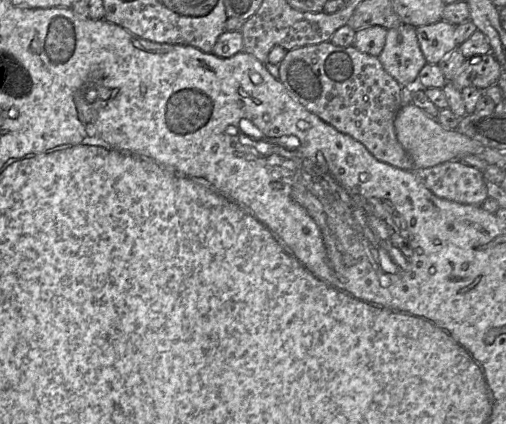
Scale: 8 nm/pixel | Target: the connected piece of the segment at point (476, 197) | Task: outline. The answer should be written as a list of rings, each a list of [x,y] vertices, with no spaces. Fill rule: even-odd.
[[[460,160],[429,168],[414,168],[413,171],[424,186],[440,198],[481,205],[488,197],[483,172]]]

